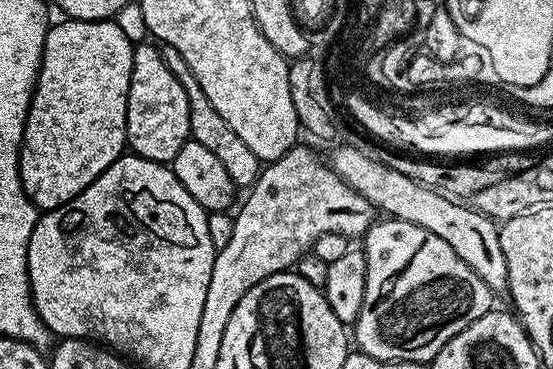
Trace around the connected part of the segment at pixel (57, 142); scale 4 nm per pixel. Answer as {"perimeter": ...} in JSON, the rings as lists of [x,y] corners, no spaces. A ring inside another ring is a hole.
{"perimeter":[[[74,18],[72,20],[61,20],[61,23],[59,23],[58,26],[57,23],[50,25],[49,31],[47,32],[45,47],[43,48],[43,56],[41,57],[41,67],[37,73],[37,82],[33,85],[33,99],[29,105],[29,115],[25,121],[25,135],[21,141],[21,183],[25,189],[26,196],[30,198],[34,206],[37,207],[38,211],[44,212],[46,210],[54,210],[63,204],[67,204],[72,198],[74,198],[75,195],[82,194],[85,189],[90,186],[91,183],[93,183],[94,180],[96,180],[96,178],[98,178],[98,176],[100,176],[100,174],[114,162],[114,160],[116,160],[116,158],[121,157],[123,151],[126,149],[127,143],[125,140],[125,125],[127,124],[127,100],[129,99],[129,89],[131,88],[131,64],[133,63],[133,48],[134,43],[129,42],[127,36],[123,34],[122,29],[119,28],[118,24],[116,24],[113,20],[106,20],[103,22],[84,22],[83,20]]]}

